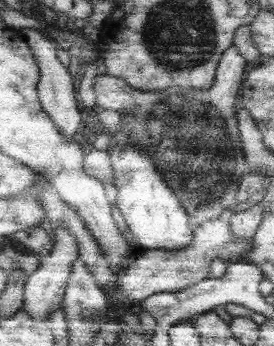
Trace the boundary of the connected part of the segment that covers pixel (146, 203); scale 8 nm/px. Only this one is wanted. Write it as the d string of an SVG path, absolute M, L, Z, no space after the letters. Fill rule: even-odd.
M229 47L228 50L224 52L223 57L220 59L219 65L216 67L216 81L213 82L213 85L207 89L207 90L197 90L196 88L189 89L188 87L170 87L169 89L166 89L165 91L141 91L140 89L137 89L132 86L128 82L128 80L110 75L109 73L105 76L97 76L96 85L95 85L95 91L96 95L98 96L97 99L97 105L99 107L105 109L105 110L112 110L119 112L122 116L122 122L120 124L121 132L116 135L114 138L114 145L111 147L112 150L112 160L113 160L113 167L114 167L114 183L119 188L120 194L118 199L118 207L120 211L124 214L124 217L126 219L126 223L128 224L128 227L130 228L130 231L134 234L134 237L136 239L136 247L143 249L143 251L147 250L166 250L166 251L181 251L181 250L187 250L189 247L193 245L193 238L194 238L194 231L192 228L192 218L195 218L197 220L197 223L203 223L208 222L209 220L223 217L228 215L229 208L233 208L236 206L235 196L237 193L237 188L239 187L239 180L241 179L241 176L245 171L247 171L248 167L245 167L245 159L243 159L243 151L241 151L241 143L239 143L239 133L237 133L237 121L235 121L235 99L237 99L237 93L239 93L239 89L241 89L241 83L244 83L243 79L247 79L245 77L245 58L240 54L239 51L235 51L235 47Z

